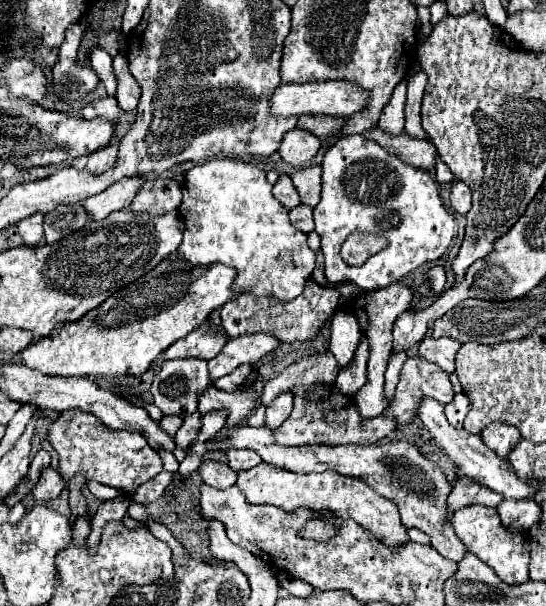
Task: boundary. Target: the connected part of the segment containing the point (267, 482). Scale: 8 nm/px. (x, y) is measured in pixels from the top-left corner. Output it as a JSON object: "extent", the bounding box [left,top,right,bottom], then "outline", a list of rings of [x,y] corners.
{"extent":[238,463,410,547],"outline":[[[260,463],[252,469],[238,473],[238,487],[246,495],[246,499],[254,505],[276,505],[284,511],[292,513],[298,507],[306,507],[310,511],[330,511],[340,519],[354,519],[360,527],[368,529],[374,537],[378,537],[386,547],[398,547],[410,543],[406,527],[400,521],[398,507],[390,499],[382,499],[382,495],[374,493],[364,481],[326,471],[326,473],[292,473],[286,469],[278,469],[268,463]]]}

